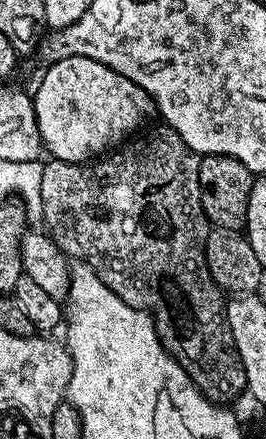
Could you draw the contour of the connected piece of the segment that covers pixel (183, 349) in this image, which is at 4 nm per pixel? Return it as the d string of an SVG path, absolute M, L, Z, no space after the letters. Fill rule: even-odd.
M159 125L159 127L152 128L147 135L141 135L139 134L137 137L131 138L125 145L119 146L113 153L107 154L97 161L65 163L59 159L51 158L49 160L50 163L48 161L43 162L42 176L40 177L40 197L42 198L41 222L59 250L69 256L71 260L86 263L94 270L96 277L100 277L100 281L104 281L104 285L108 285L108 289L112 289L112 293L116 293L116 297L120 297L120 301L124 301L141 311L146 311L154 318L154 328L160 337L162 348L186 370L186 375L196 384L198 392L201 395L206 396L207 399L211 399L213 403L230 405L230 402L238 394L243 394L246 391L246 378L244 377L244 365L236 353L235 337L232 336L232 331L227 325L227 311L223 292L214 283L209 273L209 267L206 264L205 243L208 241L212 224L204 213L204 205L200 197L200 173L198 172L198 160L200 156L197 151L193 151L188 146L184 141L184 137L180 137L180 133L176 133L176 129L172 129L171 127ZM180 295L186 295L186 299L181 299L180 301L178 299ZM172 303L178 303L178 311L182 311L182 315L186 315L186 319L182 319L181 322L186 323L186 327L174 327L174 322L171 322L170 312L173 309Z

